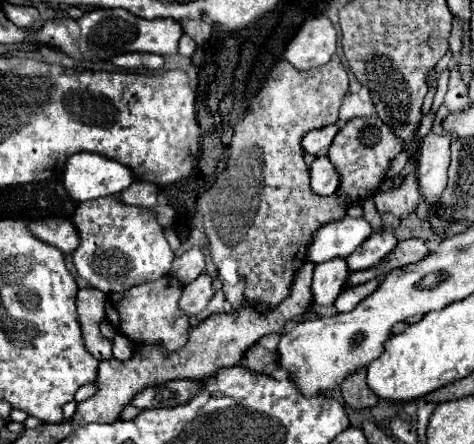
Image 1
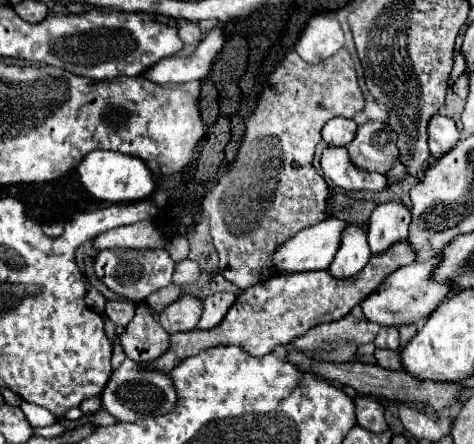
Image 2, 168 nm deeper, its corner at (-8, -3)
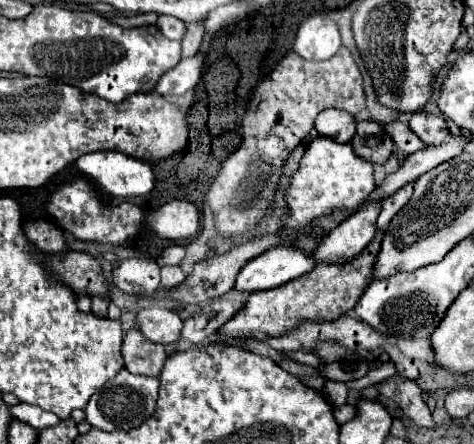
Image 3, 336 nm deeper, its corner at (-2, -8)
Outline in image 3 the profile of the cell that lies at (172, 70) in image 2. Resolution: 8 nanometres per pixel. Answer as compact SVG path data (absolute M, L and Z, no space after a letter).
M204 52L194 54L192 58L180 60L172 70L164 72L164 76L156 84L156 92L166 96L166 94L184 94L190 88L196 88L202 76L202 62L204 62Z

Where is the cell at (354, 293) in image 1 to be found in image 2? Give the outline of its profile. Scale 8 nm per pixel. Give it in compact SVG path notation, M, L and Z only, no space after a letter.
M436 255L436 257L430 257L428 261L414 261L406 267L400 267L394 273L390 273L380 283L380 287L372 295L368 295L368 299L364 299L360 303L360 307L364 311L364 317L372 323L382 325L382 327L418 325L420 321L428 319L432 315L432 311L436 311L436 307L452 291L452 285L448 285L448 281L440 283L440 281L432 279L432 271L440 261L442 261L440 255Z

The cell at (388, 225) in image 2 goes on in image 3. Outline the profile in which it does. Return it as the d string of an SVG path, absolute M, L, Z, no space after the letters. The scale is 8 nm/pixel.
M406 184L406 186L400 188L394 196L388 196L388 198L382 202L382 210L380 210L376 228L378 228L378 230L384 230L384 228L390 224L390 220L402 210L402 206L410 200L410 196L412 196L412 184Z

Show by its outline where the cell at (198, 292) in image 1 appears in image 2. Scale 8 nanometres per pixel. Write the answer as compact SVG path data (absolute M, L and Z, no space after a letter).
M182 295L160 313L160 323L168 333L182 333L196 329L202 315L202 303L196 297Z

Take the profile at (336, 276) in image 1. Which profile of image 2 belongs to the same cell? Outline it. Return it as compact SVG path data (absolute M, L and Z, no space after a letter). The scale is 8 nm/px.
M348 223L348 227L342 231L340 249L328 271L332 271L336 277L352 277L356 271L364 269L370 255L368 227L360 223Z

